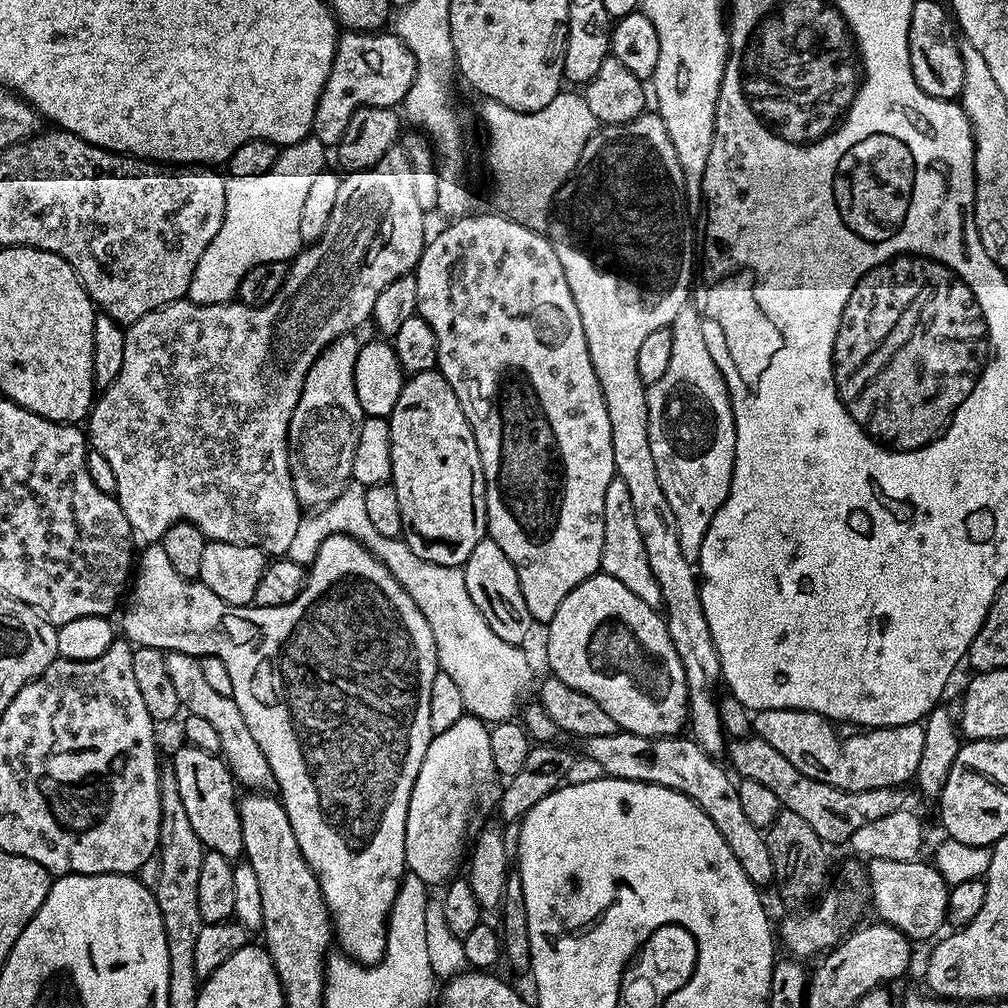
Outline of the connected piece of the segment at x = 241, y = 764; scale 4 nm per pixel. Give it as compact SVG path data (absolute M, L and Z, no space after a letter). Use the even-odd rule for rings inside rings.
M169 652L166 655L166 670L170 673L170 680L174 690L178 693L181 709L185 713L204 718L215 731L221 742L219 755L228 765L237 785L248 790L264 790L267 784L273 783L270 762L266 760L266 754L262 754L262 746L254 742L250 734L250 726L246 726L246 718L242 718L242 710L232 701L231 696L217 694L202 676L200 660L190 652Z

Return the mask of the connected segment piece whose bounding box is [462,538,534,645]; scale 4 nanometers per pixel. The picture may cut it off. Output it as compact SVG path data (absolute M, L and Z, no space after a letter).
M490 538L482 539L470 554L470 558L463 564L466 590L470 590L470 598L474 598L474 606L482 610L482 618L502 638L511 644L523 645L528 631L534 628L534 621L530 610L526 610L526 598L522 598L522 586L518 582L518 574L502 554L502 546L498 546Z

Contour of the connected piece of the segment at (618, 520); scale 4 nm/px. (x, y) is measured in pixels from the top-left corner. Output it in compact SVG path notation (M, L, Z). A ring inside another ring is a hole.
M615 479L606 486L606 502L602 506L604 515L604 541L602 542L602 571L610 578L618 578L630 594L638 594L642 602L651 608L659 609L662 601L658 582L650 570L650 562L646 558L646 546L642 546L642 534L638 534L638 522L634 519L634 506L630 502L630 490L626 490L626 482Z

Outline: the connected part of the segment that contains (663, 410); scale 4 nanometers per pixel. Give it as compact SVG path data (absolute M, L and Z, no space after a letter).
M694 310L682 311L670 327L672 344L666 374L662 374L662 378L658 378L658 382L647 389L650 451L654 454L654 466L658 466L658 482L662 482L662 494L666 494L666 502L670 502L678 542L682 542L682 554L686 554L688 560L696 562L700 559L702 538L706 538L706 530L714 514L718 514L722 502L726 502L728 497L736 457L736 427L728 387L714 358L710 358L710 350L706 350L706 338L702 338L700 316Z

